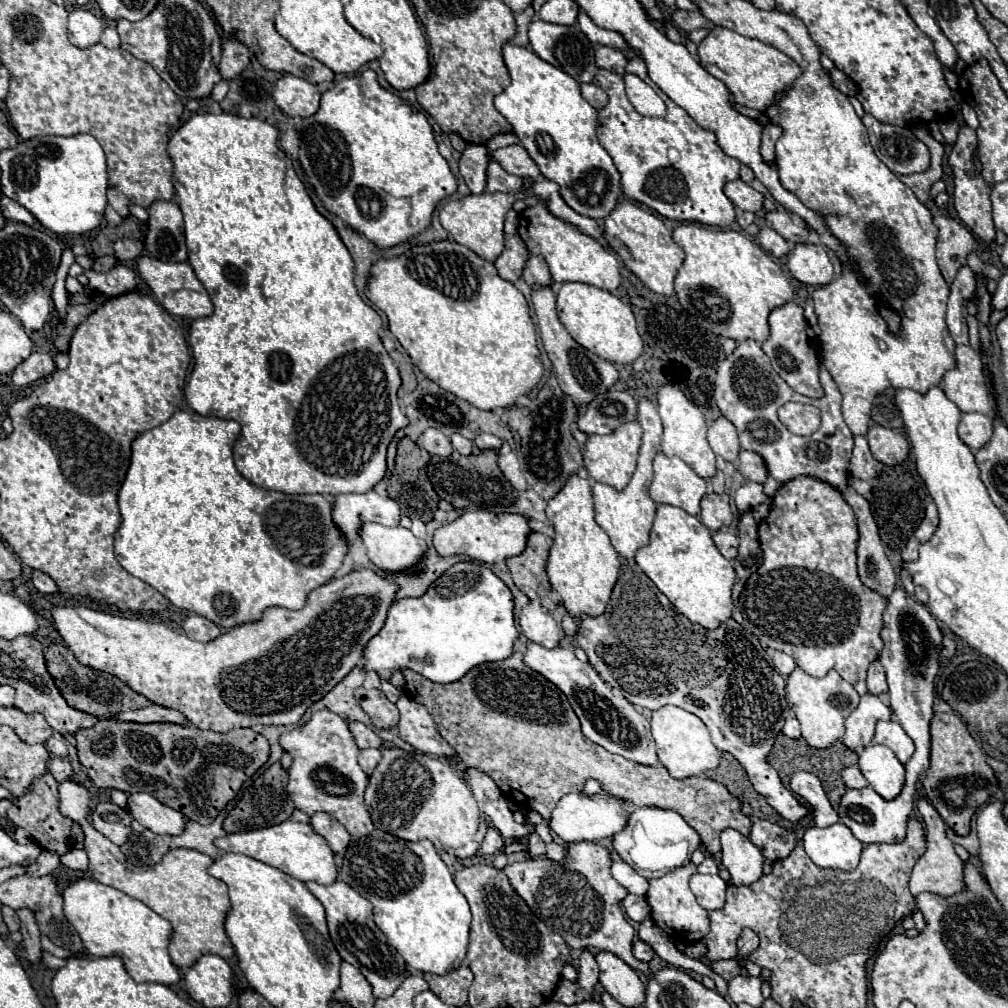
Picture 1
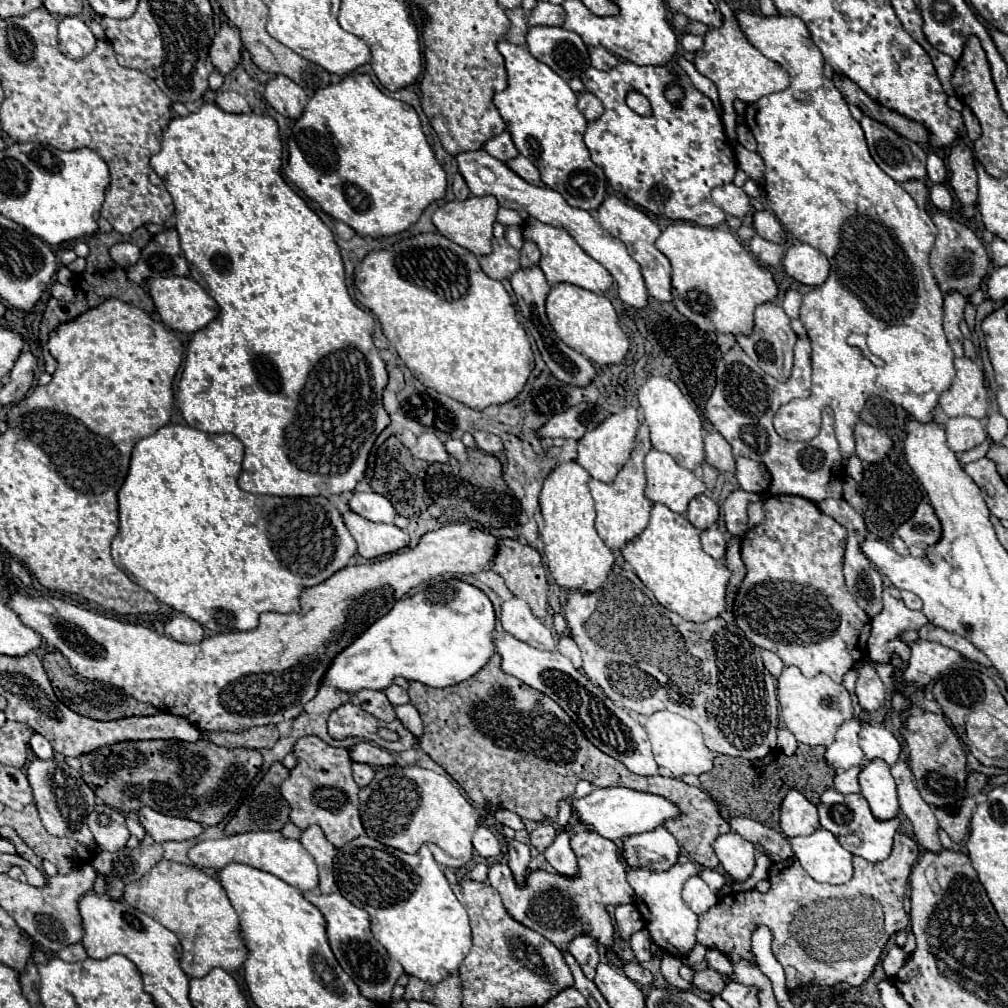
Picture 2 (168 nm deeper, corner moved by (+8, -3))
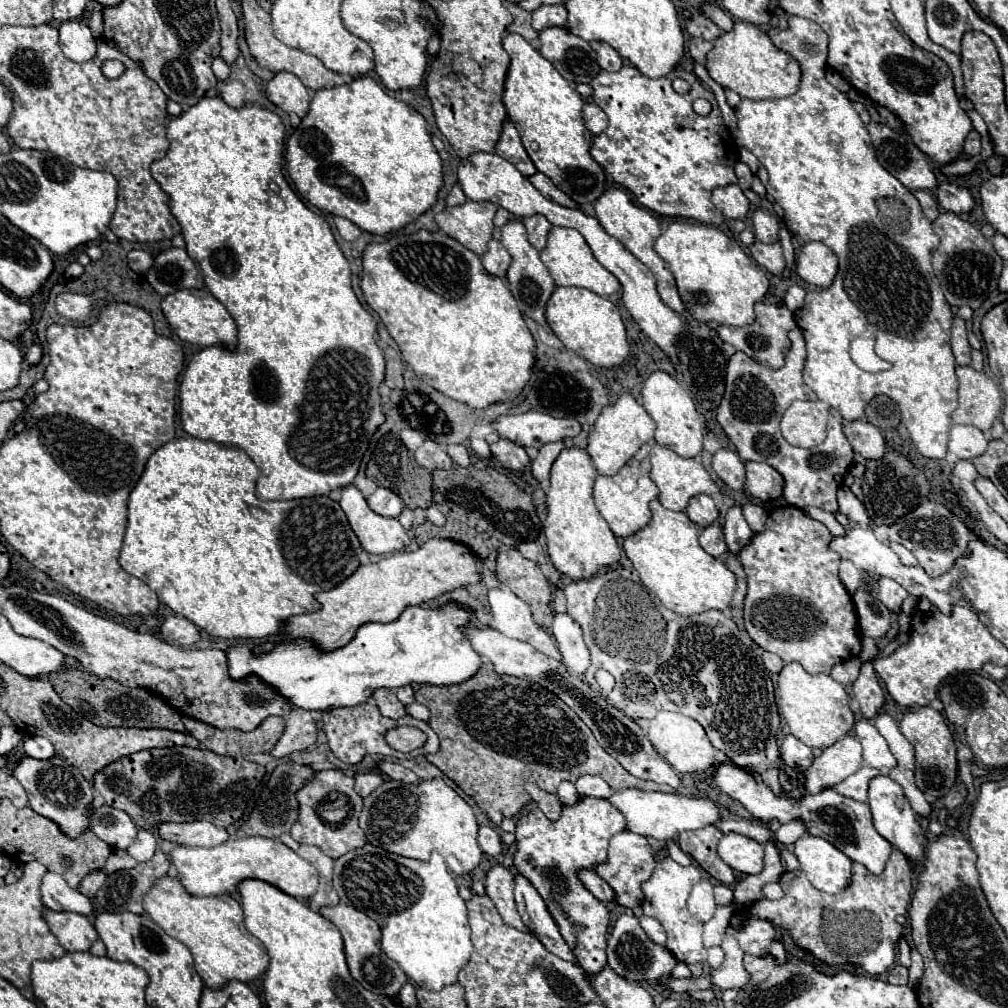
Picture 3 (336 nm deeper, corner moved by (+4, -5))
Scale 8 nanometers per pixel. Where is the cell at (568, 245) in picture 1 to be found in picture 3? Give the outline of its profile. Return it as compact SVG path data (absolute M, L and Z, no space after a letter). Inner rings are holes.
M554 227L548 235L546 247L540 251L540 259L548 267L552 279L556 281L558 287L560 285L564 285L564 287L568 287L568 285L584 287L584 289L590 289L590 291L602 295L602 297L608 297L608 295L612 295L620 289L620 281L594 259L586 239L576 229Z

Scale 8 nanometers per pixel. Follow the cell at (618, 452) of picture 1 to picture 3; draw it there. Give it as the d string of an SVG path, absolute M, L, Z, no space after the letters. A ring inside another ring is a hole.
M622 393L614 405L608 405L602 409L602 413L594 423L594 429L590 431L590 441L586 449L592 457L596 471L608 477L614 475L640 449L640 445L652 439L654 429L656 429L656 423L646 413L646 409L630 393Z

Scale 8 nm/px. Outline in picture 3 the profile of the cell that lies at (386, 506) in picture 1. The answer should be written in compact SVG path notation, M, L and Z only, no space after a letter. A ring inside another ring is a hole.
M378 487L368 497L368 503L370 503L372 511L376 511L378 515L384 515L384 517L398 517L400 511L404 509L404 501L400 499L400 495L386 487Z

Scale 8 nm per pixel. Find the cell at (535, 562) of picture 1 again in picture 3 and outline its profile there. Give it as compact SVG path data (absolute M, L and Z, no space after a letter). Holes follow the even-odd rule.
M518 549L500 551L496 557L496 577L514 595L524 599L534 615L534 621L542 627L550 615L550 583L542 575L538 563L520 555Z

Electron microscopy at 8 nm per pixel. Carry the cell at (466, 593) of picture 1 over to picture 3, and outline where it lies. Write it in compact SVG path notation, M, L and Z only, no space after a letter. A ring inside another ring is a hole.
M456 603L442 609L408 607L392 623L364 623L348 645L330 653L322 651L312 639L282 641L268 653L260 651L256 655L254 645L232 645L226 649L226 665L234 681L256 675L300 709L332 711L354 707L366 703L380 687L394 689L410 683L456 685L470 679L482 663L460 631L470 619L472 613Z

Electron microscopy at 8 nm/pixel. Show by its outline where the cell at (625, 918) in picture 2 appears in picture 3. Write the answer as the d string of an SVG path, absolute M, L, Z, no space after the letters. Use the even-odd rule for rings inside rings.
M622 915L610 933L608 939L608 947L606 947L606 955L608 955L608 965L624 979L632 981L632 983L640 983L640 981L660 981L662 977L668 977L672 973L672 969L676 967L676 957L672 957L672 953L668 953L666 947L656 945L648 939L648 935L644 933L644 929L640 927L638 917L634 915Z

